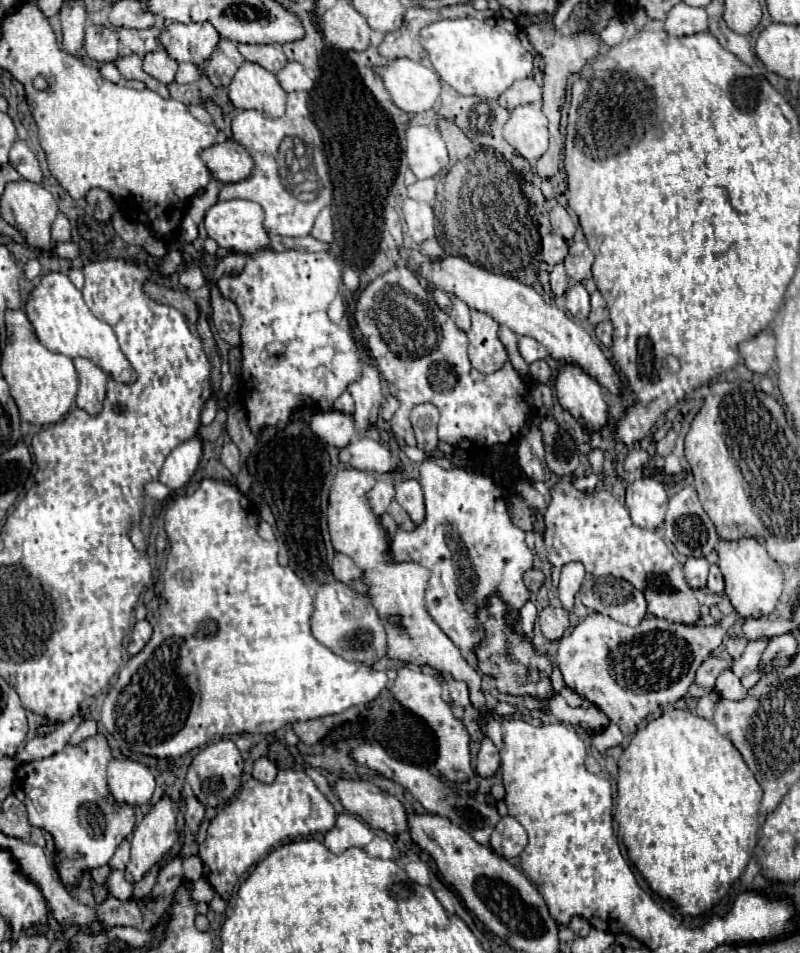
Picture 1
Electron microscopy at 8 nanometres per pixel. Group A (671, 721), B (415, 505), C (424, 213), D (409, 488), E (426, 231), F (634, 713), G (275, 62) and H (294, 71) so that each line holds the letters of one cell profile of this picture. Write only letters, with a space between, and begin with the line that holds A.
A
B D
C E
F
G
H

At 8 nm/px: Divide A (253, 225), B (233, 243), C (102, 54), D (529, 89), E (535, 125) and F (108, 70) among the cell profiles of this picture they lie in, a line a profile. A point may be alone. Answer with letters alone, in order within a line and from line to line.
A B
C
D
E
F

